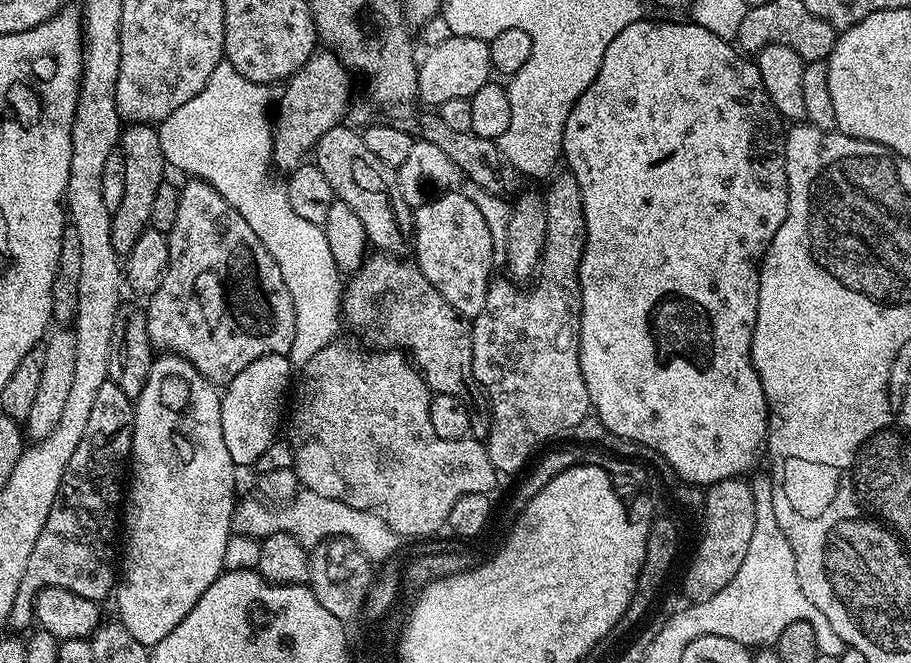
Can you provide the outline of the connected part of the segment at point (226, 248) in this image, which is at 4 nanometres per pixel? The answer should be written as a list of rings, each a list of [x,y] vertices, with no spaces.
[[[188,178],[183,182],[185,184],[182,184],[180,197],[178,198],[178,218],[174,221],[172,229],[166,234],[168,237],[168,249],[170,250],[168,269],[162,278],[162,286],[158,286],[158,290],[154,290],[146,300],[148,314],[146,330],[150,334],[153,349],[181,356],[183,360],[190,361],[213,384],[227,386],[236,375],[242,370],[246,370],[246,366],[250,366],[250,362],[254,362],[266,354],[282,356],[288,353],[296,333],[294,302],[290,302],[290,290],[286,290],[286,282],[282,282],[282,270],[278,270],[278,262],[274,262],[270,250],[266,250],[266,246],[262,246],[258,234],[254,234],[254,230],[250,230],[246,218],[242,218],[242,214],[238,214],[238,210],[234,210],[234,206],[230,206],[230,202],[226,202],[226,198],[222,198],[222,194],[218,194],[218,190],[214,190],[214,186],[210,186],[205,180]]]

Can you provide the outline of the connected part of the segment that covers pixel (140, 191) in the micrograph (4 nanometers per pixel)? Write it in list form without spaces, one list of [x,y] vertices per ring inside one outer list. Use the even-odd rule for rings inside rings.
[[[128,124],[120,133],[118,150],[126,158],[126,187],[122,193],[122,202],[118,202],[118,210],[112,212],[110,238],[114,241],[116,252],[127,254],[150,226],[150,209],[154,207],[158,186],[166,182],[166,161],[160,133],[151,124]]]

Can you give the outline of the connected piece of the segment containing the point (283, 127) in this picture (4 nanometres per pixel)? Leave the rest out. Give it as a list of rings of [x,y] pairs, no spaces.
[[[320,50],[313,54],[299,70],[289,76],[283,85],[284,93],[279,93],[278,103],[274,108],[274,131],[272,134],[272,163],[284,174],[294,171],[299,164],[309,159],[310,153],[315,149],[316,143],[326,134],[326,130],[337,127],[352,100],[352,80],[344,63],[338,57],[327,50]]]

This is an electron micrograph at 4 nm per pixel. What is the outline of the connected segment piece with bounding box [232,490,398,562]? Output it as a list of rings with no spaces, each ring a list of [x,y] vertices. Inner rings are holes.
[[[307,490],[297,491],[287,502],[269,502],[264,498],[258,500],[241,499],[232,510],[232,532],[238,536],[255,536],[263,538],[270,534],[285,532],[296,536],[302,546],[311,550],[324,540],[343,538],[352,540],[373,562],[383,562],[397,555],[398,537],[386,522],[375,512],[354,510],[354,506],[346,506],[346,502],[334,502],[334,498],[322,498],[322,494],[314,494]]]

